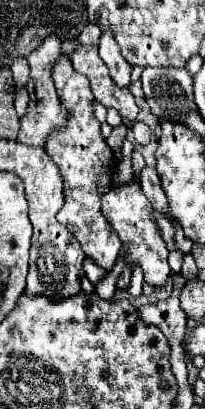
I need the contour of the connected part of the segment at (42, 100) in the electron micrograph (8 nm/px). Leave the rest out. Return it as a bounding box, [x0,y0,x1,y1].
[19,35,67,147]

